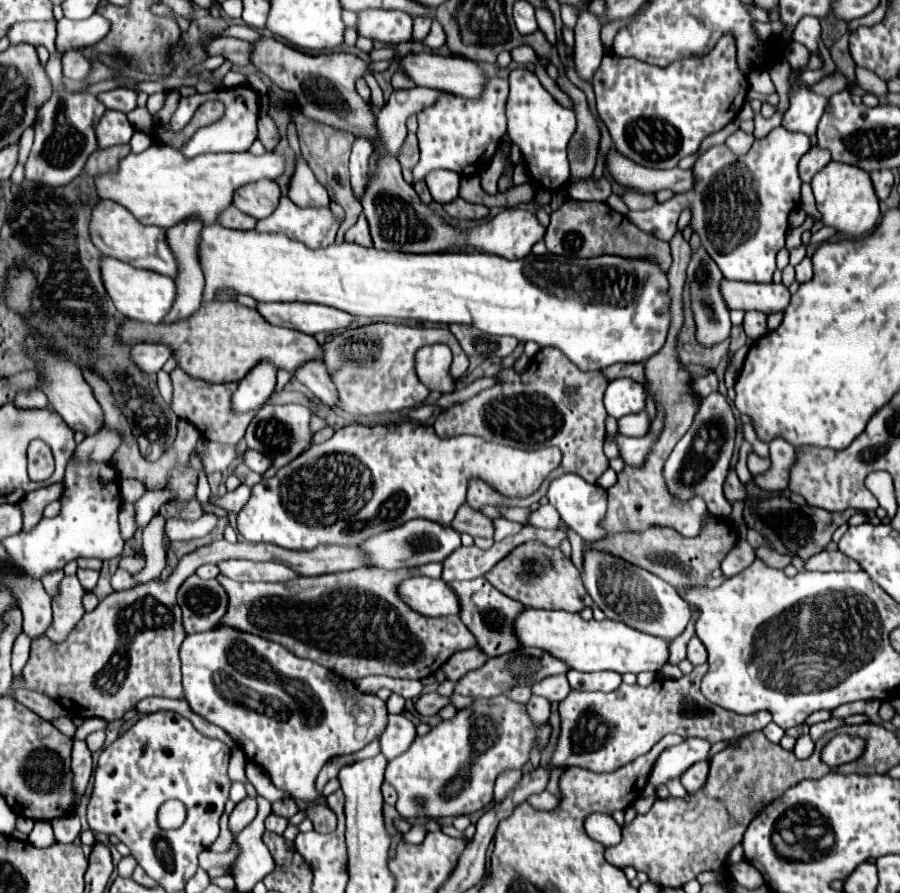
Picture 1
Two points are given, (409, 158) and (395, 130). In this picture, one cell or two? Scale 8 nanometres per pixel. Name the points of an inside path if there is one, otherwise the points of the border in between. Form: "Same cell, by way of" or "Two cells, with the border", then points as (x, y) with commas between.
Two cells, with the border (398, 159), (401, 149), (405, 144), (405, 139), (407, 137), (408, 132)

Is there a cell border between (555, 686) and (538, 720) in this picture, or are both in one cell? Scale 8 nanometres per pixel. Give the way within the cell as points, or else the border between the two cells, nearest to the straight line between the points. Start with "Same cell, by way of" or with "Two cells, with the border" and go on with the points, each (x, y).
Two cells, with the border (532, 695), (544, 697), (545, 699), (547, 699), (547, 701), (550, 701), (550, 704)

